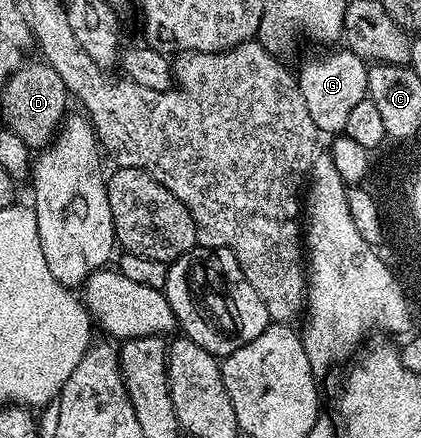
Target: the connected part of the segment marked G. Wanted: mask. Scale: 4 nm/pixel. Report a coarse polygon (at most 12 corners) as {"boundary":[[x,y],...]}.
{"boundary":[[340,47],[297,72],[320,133],[368,99],[368,61]]}

